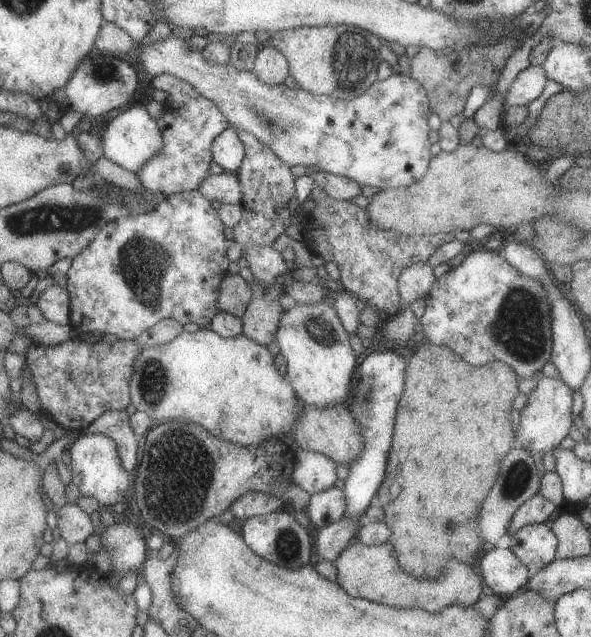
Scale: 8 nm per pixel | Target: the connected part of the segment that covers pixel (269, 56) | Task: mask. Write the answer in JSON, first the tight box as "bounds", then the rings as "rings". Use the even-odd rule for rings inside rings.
{"bounds":[252,46,289,86],"rings":[[[273,46],[264,47],[256,53],[252,71],[258,81],[268,86],[284,84],[284,79],[289,76],[286,59]]]}

